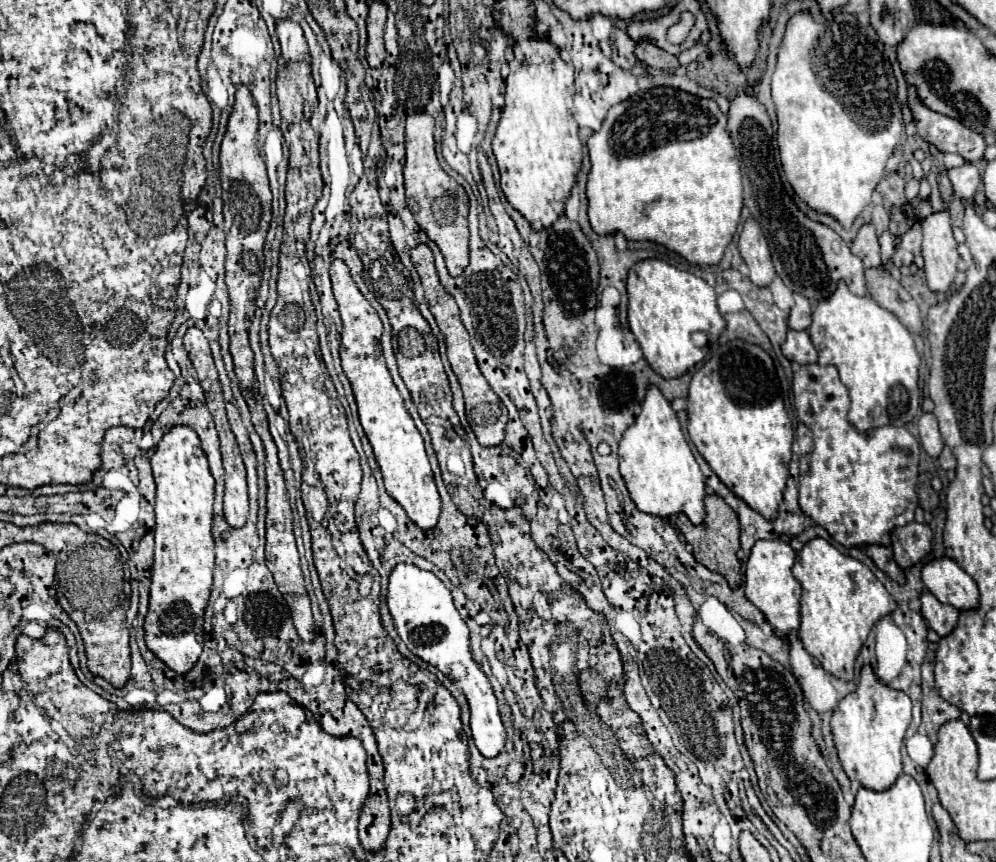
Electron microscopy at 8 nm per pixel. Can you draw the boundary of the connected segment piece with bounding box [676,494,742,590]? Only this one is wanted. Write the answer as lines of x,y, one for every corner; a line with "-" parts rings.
706,496
704,498
706,504
706,520
700,526
690,524
690,520
686,516
678,516
676,518
676,528
682,532
682,536
686,538
686,542
694,548
694,558
704,564
708,570
716,570
718,574
722,574
730,588
736,590
740,586
740,560
736,558
736,552
740,550
740,524
738,524
738,516
736,512
720,498
720,496

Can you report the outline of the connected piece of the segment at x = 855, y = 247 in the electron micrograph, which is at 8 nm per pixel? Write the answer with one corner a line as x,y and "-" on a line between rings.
866,224
860,228
860,232
850,248
852,248
852,254
860,256
860,260
864,262
866,268
880,266
880,246
878,246
878,236
876,236
872,224

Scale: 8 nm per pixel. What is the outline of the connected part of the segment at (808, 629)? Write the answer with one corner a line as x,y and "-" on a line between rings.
814,538
804,544
796,556
792,572
802,586
802,624
798,638
802,640
804,650
814,656
828,674
840,678
842,682
850,682
854,678
856,656
870,630
884,616
896,610
894,598
868,566
842,554
836,546
822,538

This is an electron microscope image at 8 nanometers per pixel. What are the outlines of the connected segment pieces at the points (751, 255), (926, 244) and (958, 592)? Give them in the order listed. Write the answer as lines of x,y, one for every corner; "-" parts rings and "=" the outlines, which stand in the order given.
748,218
742,226
740,240
738,240
738,250
740,256
744,258
748,266
750,280
756,286
768,286
774,278
774,264
770,258
770,248
768,242
754,218
=
934,212
922,222
922,256
926,262
926,280
932,292
948,292
958,272
956,240
952,236
952,218
948,212
=
950,558
934,560
922,568
922,580
942,604
954,606
964,612
964,608
976,608
980,604
980,592
976,582

